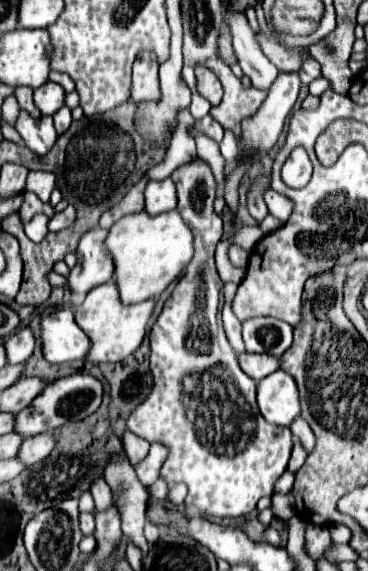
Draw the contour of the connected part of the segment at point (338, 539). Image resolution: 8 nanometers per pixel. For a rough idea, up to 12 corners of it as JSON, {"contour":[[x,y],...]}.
{"contour":[[331,525],[329,533],[335,543],[349,543],[351,529]]}

